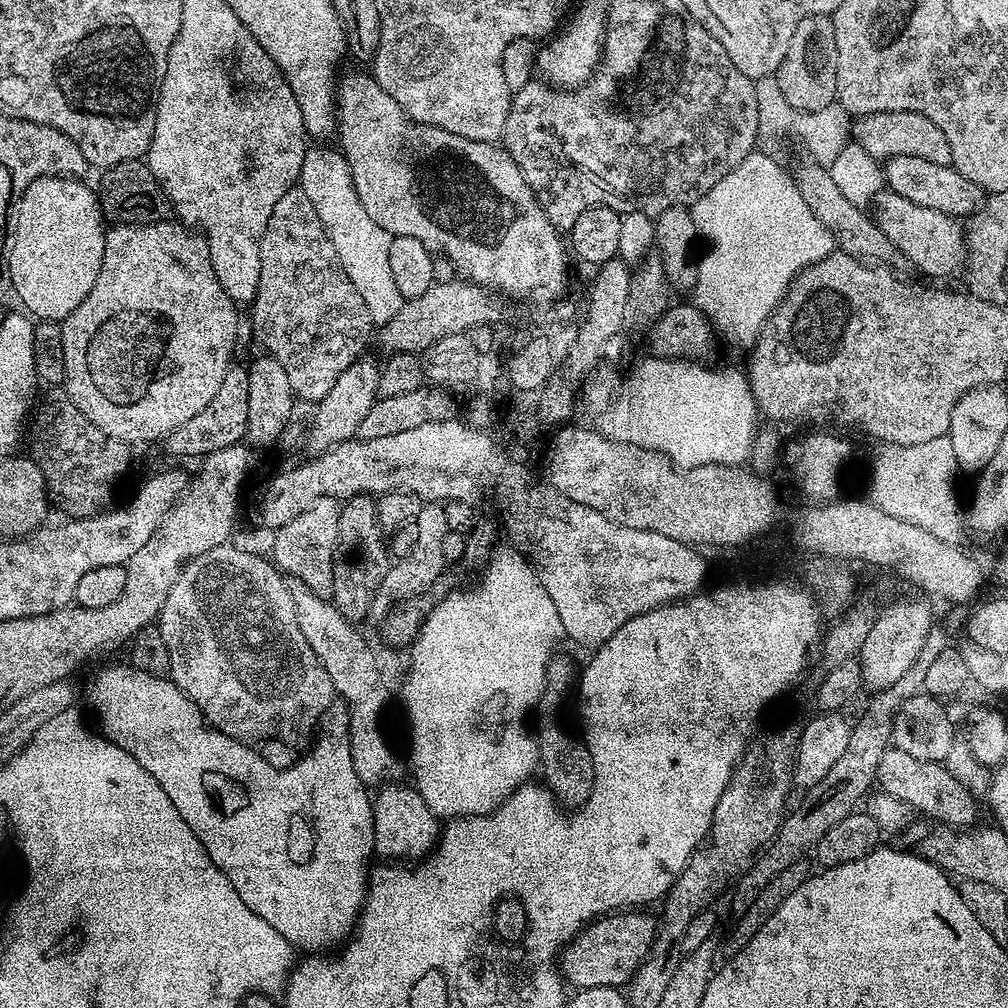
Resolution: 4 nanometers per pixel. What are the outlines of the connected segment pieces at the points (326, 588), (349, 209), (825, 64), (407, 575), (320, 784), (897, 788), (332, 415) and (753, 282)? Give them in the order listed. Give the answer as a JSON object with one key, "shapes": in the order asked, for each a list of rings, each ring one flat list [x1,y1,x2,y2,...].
{"shapes":[[[323,496,298,514,286,526,275,529,276,541,272,544,271,559,285,577,301,580,316,595,331,597,334,586,332,565,336,563,338,518,342,504,337,497]],[[305,151,304,161,298,187,314,202,314,210,318,210,318,218,330,238,334,242,334,250,340,259,340,265,346,270,346,278,354,282,354,290,362,294,362,302,366,302,366,310,370,314,373,325,383,326,402,310,405,298,398,294,398,286,390,271,390,242,392,236,370,214,366,214,366,206,362,206,362,198,358,198,358,190,354,190,354,178,343,151,312,152]],[[814,14,802,18,802,22,798,22,798,26,794,30,794,38,790,38,786,58,782,58,782,62,774,75,782,90,782,98,786,98,786,102,790,102,790,106,794,106,794,110,802,110,803,112,826,110,826,106,837,103,838,38,834,34,834,22,831,15]],[[424,502,420,505,420,513,414,521,418,528,418,538,414,541,414,546,408,554,395,561,385,571,380,579,380,589,374,594,374,602,370,613,371,619,376,622,383,621,384,617,397,607,401,602,409,598,416,598,419,592,427,590,428,586,435,582,444,572,446,561,442,554,442,538,446,538,449,532,446,526,446,510,444,504,440,502]],[[116,664,113,668,104,668,96,676,96,681,92,684,92,700,96,703,96,712,100,715,99,727,103,735,107,736,112,743,120,748,125,748,128,753,136,759,138,766,146,770,166,790,166,798,174,802,174,810,182,814,182,822,194,830,198,842,210,854,210,862,226,874,230,886,238,890,238,898,258,914,258,918,263,918,268,925,274,926,282,938,286,938,293,949,308,948,309,953,319,953,319,948,332,948,343,945,345,941,353,935,354,929,360,919,360,913,364,906,364,898,368,890,370,879,370,863,368,859,373,859,376,843,374,842,374,818,372,817,373,797,369,789,358,778,354,770,352,761,351,738,344,732,344,716,340,712,331,712,327,715,328,733,325,736,315,737,316,745,308,753,301,755,296,761,296,765,290,770,274,770,274,766,262,762,259,751,255,747,249,746,243,740,235,740,218,728,212,727,204,718,204,713,200,707,189,698,178,685,173,684,171,679,162,676,151,676,145,672,140,672,131,666]],[[888,746,878,761,875,783,883,791,906,802,917,813,925,812,930,819,936,820,932,822,959,829,977,823,973,793,966,786,962,786,962,782,958,782,958,778,954,778,952,771,943,763,913,758,911,754,906,754,906,750]],[[358,359,349,368,342,370,342,374,338,374,334,386,330,389,330,394,326,394,326,398,322,398,315,405,316,413,312,416,312,425,309,426,308,432,306,428,306,448,308,444,312,454,323,454,329,448,356,436,362,418,366,418,370,406,378,398,376,391,381,365,368,359]],[[760,151,748,152,722,182,714,185,714,190,706,190,702,199,690,208,698,225,699,239,708,243,708,249,705,252,703,249,698,260,700,273,695,288,691,289,691,299,712,321,717,333,724,332,730,343,745,350,755,345,773,310,788,295,794,277,834,251,831,232,814,218,810,206,802,202,793,173,787,172,774,157]]]}

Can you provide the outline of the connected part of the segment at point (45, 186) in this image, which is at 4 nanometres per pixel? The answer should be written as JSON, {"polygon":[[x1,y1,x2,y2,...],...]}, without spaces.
{"polygon":[[43,176,26,186,14,208,12,245,6,253,10,288,44,322,63,322,90,294,100,273,106,221,99,195,84,183,71,176]]}

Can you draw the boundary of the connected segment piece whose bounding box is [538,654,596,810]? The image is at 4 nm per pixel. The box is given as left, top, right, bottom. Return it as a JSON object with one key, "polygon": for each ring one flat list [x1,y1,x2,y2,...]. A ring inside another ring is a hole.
{"polygon":[[560,654,553,655,548,661,546,678,544,679,544,692,540,696,538,712,540,716,541,732,538,732,538,747,540,759,539,771,544,771,544,780,552,791,552,796,560,804,565,804,565,809,576,810,584,805,592,793,592,783,596,777,596,771,592,765,592,755,588,752,587,743,583,739,575,740,566,729,560,728,556,721,555,712,564,704,564,695,573,691,574,681,577,679,577,669,572,669,572,664,566,657]]}

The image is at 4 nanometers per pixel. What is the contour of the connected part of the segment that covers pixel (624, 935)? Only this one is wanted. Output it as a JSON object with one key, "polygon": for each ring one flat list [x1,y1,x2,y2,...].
{"polygon":[[624,910,619,914,609,914,603,918,597,918,583,930,576,933,567,944,564,945,558,956,558,967,561,977,573,989,581,988,614,988,627,985,632,975,640,969,640,964,648,956,652,949,652,942,656,939,658,920,655,915,647,916,644,910]]}

